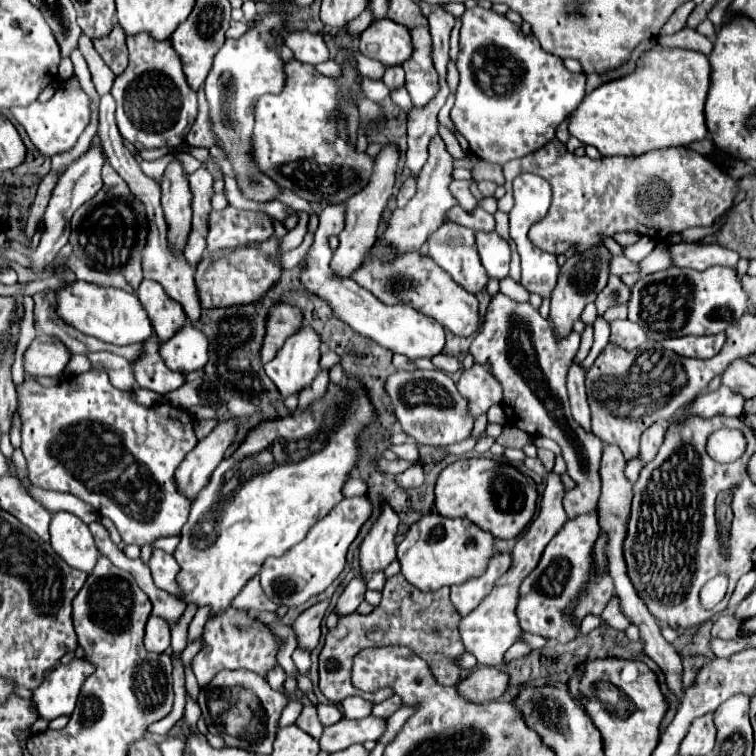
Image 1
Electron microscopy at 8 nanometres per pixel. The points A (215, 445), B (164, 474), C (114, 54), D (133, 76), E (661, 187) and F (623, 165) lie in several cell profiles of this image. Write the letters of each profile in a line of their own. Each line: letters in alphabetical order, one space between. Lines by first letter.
A
B
C
D
E F

